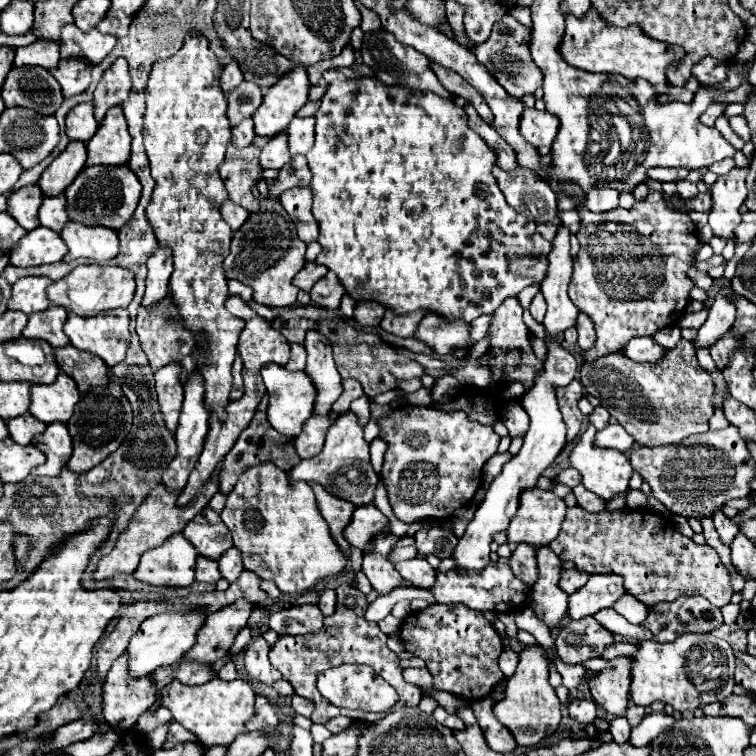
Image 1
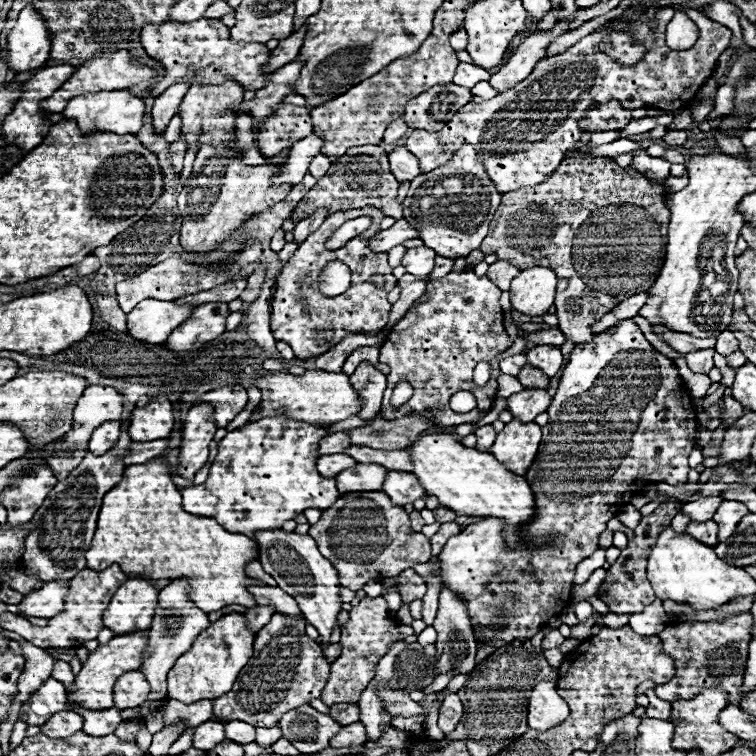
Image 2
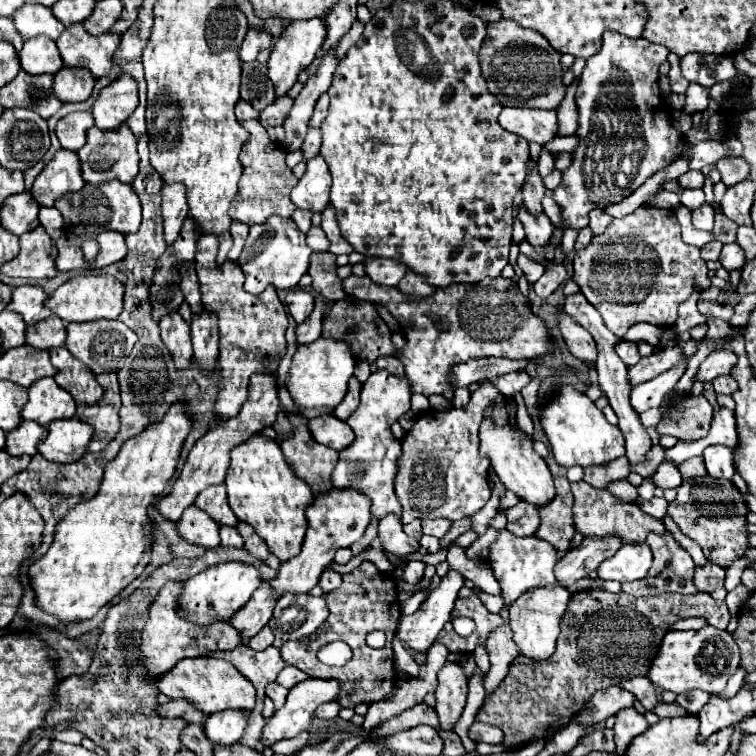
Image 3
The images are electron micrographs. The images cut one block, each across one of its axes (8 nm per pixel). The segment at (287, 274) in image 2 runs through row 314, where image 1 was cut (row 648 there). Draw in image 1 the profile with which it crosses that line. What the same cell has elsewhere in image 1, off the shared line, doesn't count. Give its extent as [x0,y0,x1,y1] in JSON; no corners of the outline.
[270,584,422,724]

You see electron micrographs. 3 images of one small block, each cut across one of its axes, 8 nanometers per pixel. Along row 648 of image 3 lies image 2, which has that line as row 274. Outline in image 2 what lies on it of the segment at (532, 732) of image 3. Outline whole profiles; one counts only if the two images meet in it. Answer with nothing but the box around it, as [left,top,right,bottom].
[482,158,670,344]

